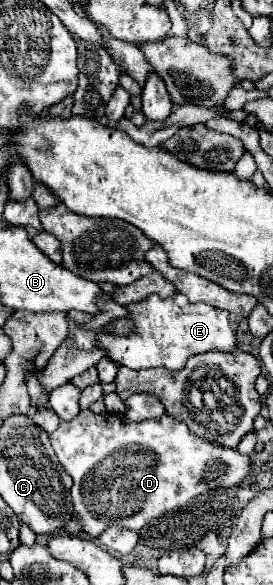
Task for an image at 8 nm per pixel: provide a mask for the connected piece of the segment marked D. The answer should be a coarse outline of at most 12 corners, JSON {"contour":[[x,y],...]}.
{"contour":[[81,410],[49,438],[93,538],[139,532],[251,456],[167,414]]}

